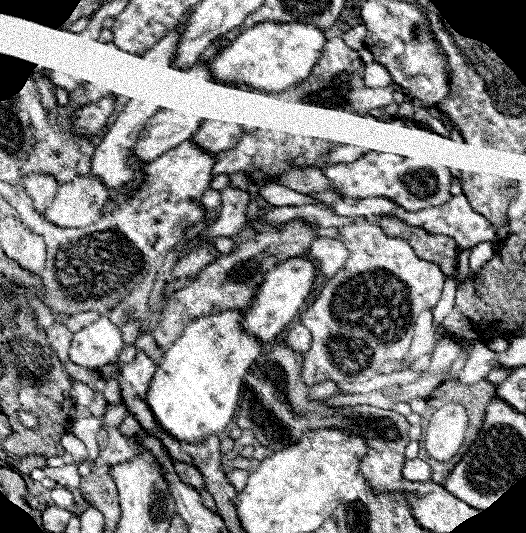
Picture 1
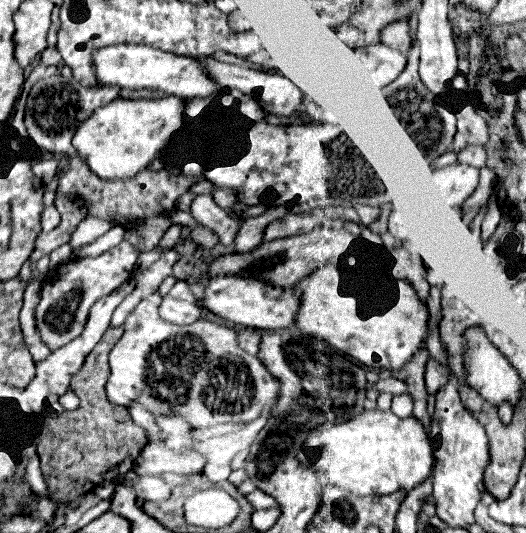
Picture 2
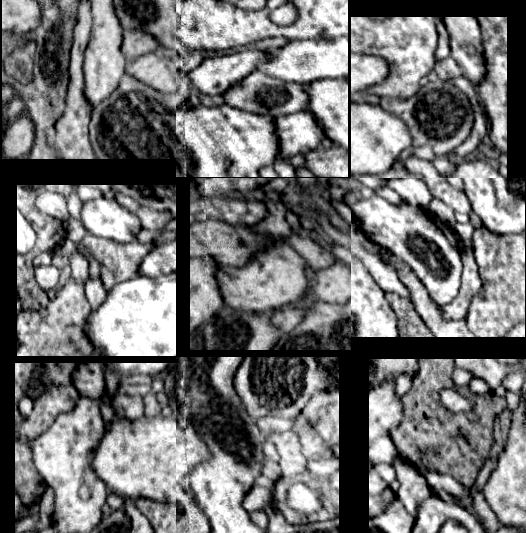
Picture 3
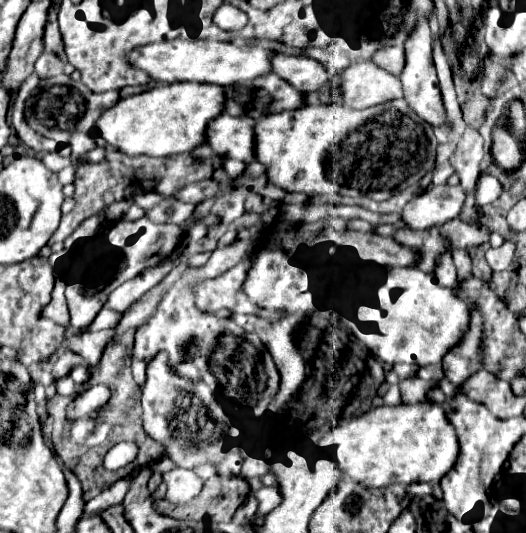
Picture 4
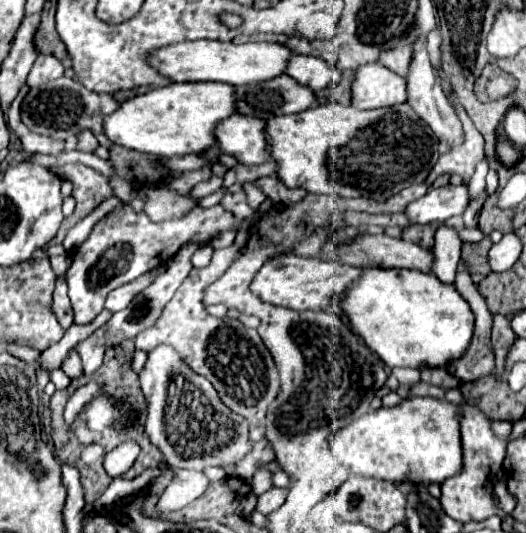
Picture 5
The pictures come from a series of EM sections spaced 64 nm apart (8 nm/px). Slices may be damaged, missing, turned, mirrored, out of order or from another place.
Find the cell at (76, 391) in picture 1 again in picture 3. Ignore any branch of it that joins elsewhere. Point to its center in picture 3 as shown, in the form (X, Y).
(79, 268)

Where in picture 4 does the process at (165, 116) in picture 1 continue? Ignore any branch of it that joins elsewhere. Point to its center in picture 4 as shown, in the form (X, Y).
(268, 95)

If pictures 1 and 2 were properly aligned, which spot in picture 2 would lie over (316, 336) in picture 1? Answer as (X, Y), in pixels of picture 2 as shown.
(241, 355)

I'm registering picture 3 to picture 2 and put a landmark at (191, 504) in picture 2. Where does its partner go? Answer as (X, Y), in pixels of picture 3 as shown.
(317, 493)

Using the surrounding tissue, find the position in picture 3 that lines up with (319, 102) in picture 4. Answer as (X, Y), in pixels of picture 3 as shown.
(197, 103)

